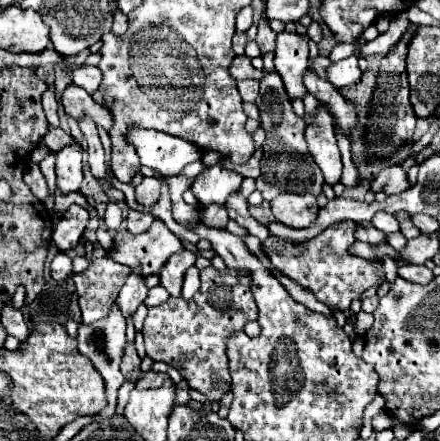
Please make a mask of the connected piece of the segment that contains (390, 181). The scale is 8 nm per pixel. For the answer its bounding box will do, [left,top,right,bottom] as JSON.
[371,164,409,194]

